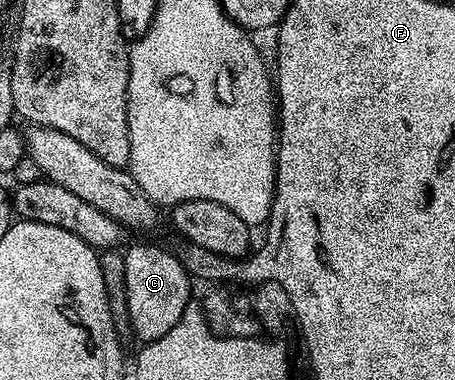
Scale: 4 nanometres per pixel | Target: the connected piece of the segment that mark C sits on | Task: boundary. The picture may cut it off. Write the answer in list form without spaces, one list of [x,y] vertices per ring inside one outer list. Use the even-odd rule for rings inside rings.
[[[133,244],[124,249],[125,269],[127,270],[127,310],[129,311],[129,327],[132,335],[138,336],[141,342],[148,342],[155,338],[163,338],[179,318],[183,318],[183,310],[191,303],[189,284],[191,277],[187,269],[181,265],[180,259],[173,256],[165,248],[157,244]]]

